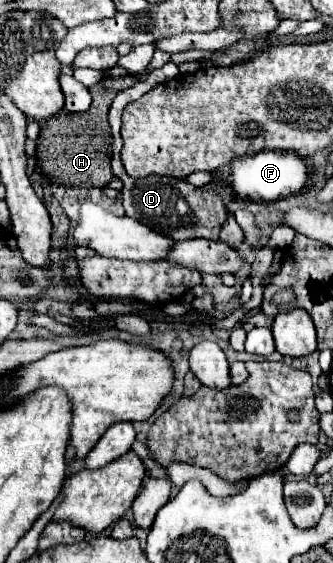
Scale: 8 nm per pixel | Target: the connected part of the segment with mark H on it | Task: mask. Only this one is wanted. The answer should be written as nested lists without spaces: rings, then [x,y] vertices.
[[[124,76],[120,80],[104,78],[88,88],[92,94],[92,106],[86,112],[72,114],[62,110],[42,124],[36,140],[36,160],[48,180],[64,188],[104,188],[114,178],[110,168],[112,136],[108,124],[108,110],[114,96],[130,88],[134,82],[136,80],[130,76]]]

